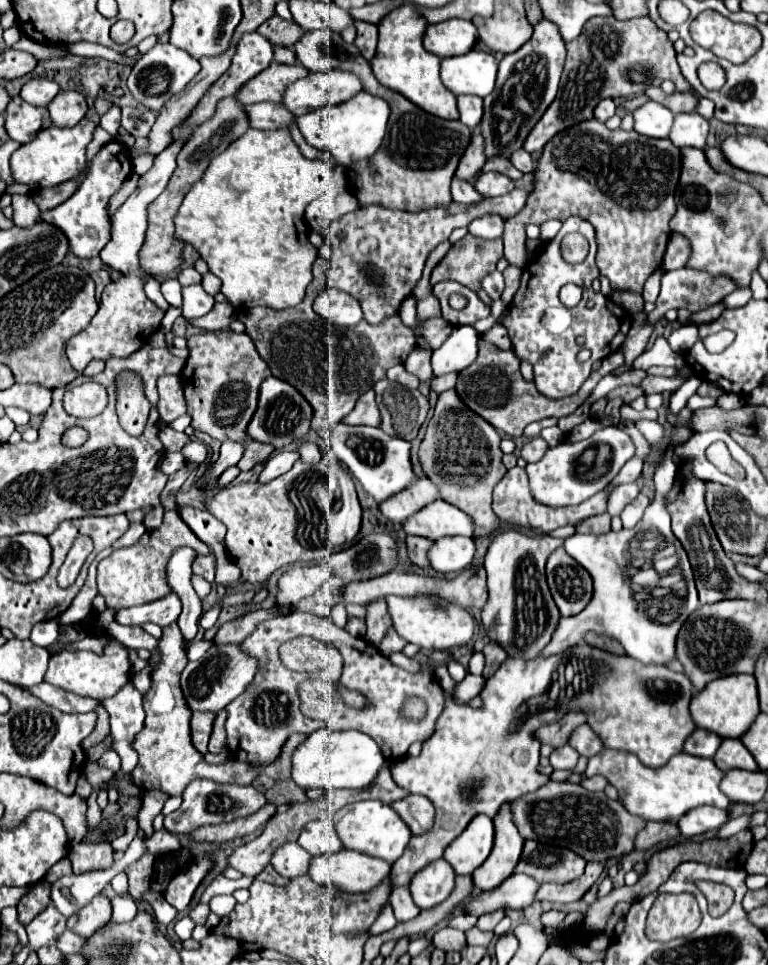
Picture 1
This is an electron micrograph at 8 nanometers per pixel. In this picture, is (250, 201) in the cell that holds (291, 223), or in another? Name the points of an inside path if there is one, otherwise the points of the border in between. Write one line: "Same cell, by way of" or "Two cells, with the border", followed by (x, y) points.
Same cell, by way of (271, 219)

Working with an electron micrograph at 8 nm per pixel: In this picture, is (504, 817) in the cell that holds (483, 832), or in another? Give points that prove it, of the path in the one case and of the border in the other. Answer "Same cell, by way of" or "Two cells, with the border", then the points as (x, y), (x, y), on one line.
Two cells, with the border (472, 875), (480, 866), (484, 865), (488, 856), (492, 853), (495, 834), (493, 819)

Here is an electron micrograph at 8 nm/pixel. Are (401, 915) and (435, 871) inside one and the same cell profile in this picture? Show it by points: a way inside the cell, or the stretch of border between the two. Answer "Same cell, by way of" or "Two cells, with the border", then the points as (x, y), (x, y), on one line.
Two cells, with the border (409, 887), (410, 894), (412, 895), (412, 898), (414, 899), (416, 906), (418, 906), (418, 908), (420, 908), (421, 911)

